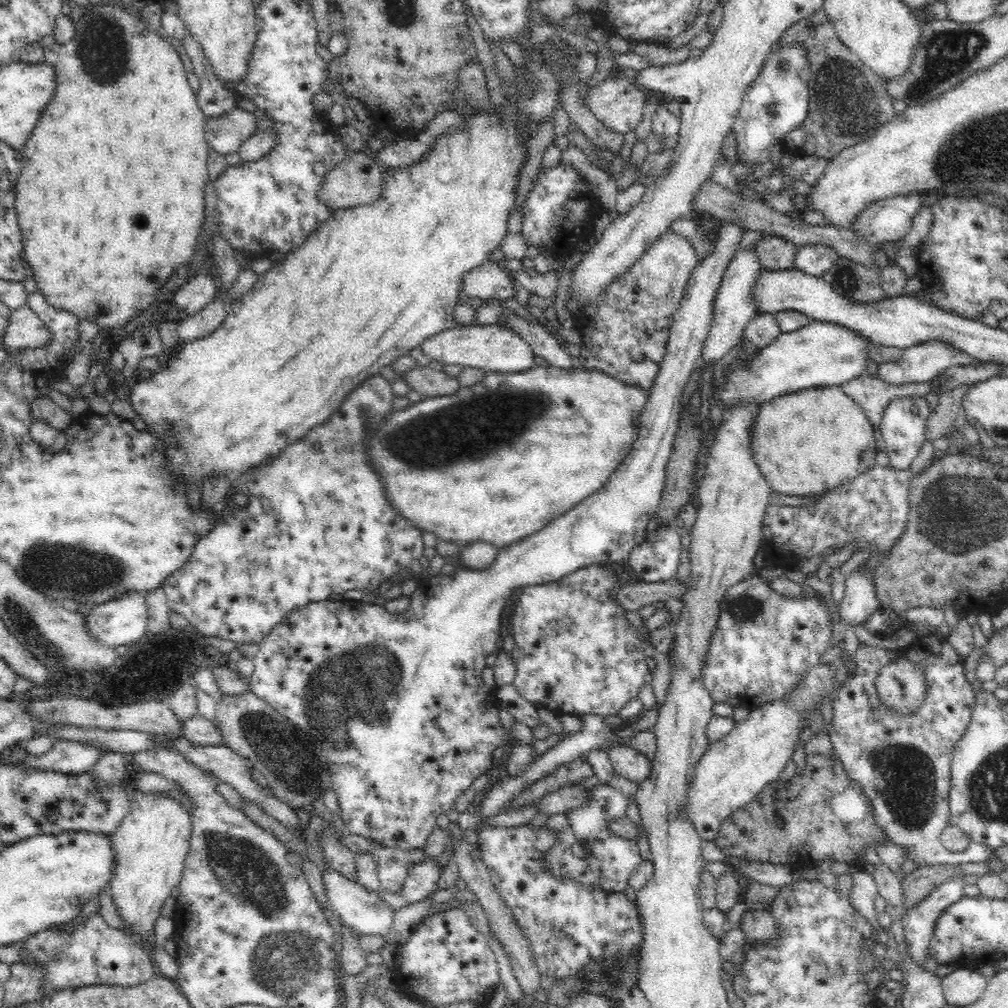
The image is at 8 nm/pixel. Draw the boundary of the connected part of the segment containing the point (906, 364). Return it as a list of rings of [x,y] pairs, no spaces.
[[[926,340],[922,344],[903,349],[900,360],[878,364],[873,376],[888,384],[902,385],[916,382],[930,384],[930,382],[942,376],[950,367],[969,365],[972,362],[976,362],[976,360],[959,348],[948,344],[945,340]]]

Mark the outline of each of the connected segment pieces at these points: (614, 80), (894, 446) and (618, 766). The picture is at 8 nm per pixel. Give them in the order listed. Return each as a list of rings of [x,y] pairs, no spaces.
[[[618,69],[597,85],[590,86],[586,84],[586,95],[584,96],[586,98],[586,106],[594,114],[594,117],[605,128],[622,135],[635,130],[642,121],[647,99],[647,92],[632,83],[629,73]]]
[[[908,397],[891,400],[884,409],[883,419],[879,428],[883,434],[884,450],[890,457],[890,467],[897,469],[909,469],[912,460],[918,456],[922,444],[925,442],[925,430],[927,418],[931,411],[926,400]]]
[[[618,744],[606,748],[608,760],[616,774],[632,782],[642,782],[648,778],[650,764],[644,756],[629,744]]]

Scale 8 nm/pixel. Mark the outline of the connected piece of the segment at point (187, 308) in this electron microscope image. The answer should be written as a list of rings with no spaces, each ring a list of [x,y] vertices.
[[[210,274],[198,275],[175,289],[175,302],[181,316],[199,313],[219,292]]]

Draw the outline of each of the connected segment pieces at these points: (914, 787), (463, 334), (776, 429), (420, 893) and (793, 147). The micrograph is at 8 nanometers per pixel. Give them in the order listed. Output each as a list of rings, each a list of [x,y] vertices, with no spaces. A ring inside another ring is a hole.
[[[928,636],[917,638],[910,646],[900,653],[874,646],[859,646],[854,658],[854,670],[844,679],[835,694],[831,706],[834,710],[832,716],[832,732],[829,737],[833,752],[840,759],[843,769],[852,781],[860,785],[864,797],[872,803],[874,823],[883,834],[888,844],[903,848],[905,860],[914,862],[918,867],[926,866],[954,866],[964,863],[980,863],[998,860],[994,849],[979,845],[970,851],[952,853],[941,843],[940,835],[949,824],[949,790],[951,789],[951,758],[955,744],[968,730],[972,720],[972,712],[976,706],[976,692],[972,683],[964,675],[964,660],[957,656],[948,640],[942,636]],[[899,654],[912,663],[918,663],[923,668],[926,677],[926,696],[920,710],[912,716],[903,716],[891,712],[886,705],[880,703],[878,691],[874,687],[874,678],[878,676],[880,666],[900,659]]]
[[[464,325],[440,330],[420,344],[422,353],[430,362],[461,364],[462,367],[482,368],[488,372],[514,373],[527,370],[535,365],[534,353],[528,343],[516,330],[500,325]]]
[[[839,386],[812,387],[761,404],[751,428],[751,449],[773,492],[812,496],[835,489],[876,466],[880,448],[864,409]]]
[[[425,858],[421,863],[409,868],[402,890],[399,893],[390,893],[380,890],[381,898],[395,910],[411,902],[418,902],[430,897],[438,888],[440,875],[443,873],[438,860]]]
[[[823,10],[792,25],[779,44],[801,44],[810,61],[809,110],[806,122],[784,138],[782,147],[795,158],[814,156],[832,162],[844,149],[871,138],[896,115],[886,89],[887,80],[878,77],[840,39]]]

